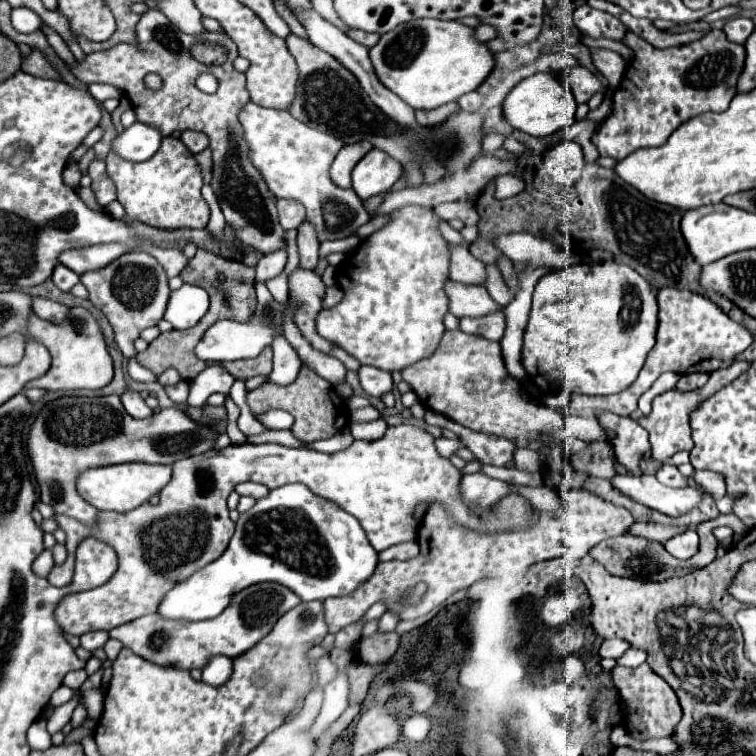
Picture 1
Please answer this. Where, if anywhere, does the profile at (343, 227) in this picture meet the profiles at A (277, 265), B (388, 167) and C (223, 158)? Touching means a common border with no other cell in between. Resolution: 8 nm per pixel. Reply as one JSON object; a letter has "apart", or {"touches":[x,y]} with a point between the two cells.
{"A":"apart","B":{"touches":[357,195]},"C":{"touches":[247,151]}}

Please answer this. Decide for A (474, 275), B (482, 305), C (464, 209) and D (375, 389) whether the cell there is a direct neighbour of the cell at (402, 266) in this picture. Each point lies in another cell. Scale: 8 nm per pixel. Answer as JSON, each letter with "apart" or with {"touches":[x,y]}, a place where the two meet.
{"A":{"touches":[449,262]},"B":{"touches":[447,295]},"C":{"touches":[437,213]},"D":{"touches":[376,368]}}

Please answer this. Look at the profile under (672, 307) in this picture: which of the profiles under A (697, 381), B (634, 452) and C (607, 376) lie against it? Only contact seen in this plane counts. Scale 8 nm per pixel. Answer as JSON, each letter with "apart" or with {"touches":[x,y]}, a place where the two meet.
{"A":{"touches":[695,372]},"B":{"touches":[614,413]},"C":{"touches":[641,367]}}

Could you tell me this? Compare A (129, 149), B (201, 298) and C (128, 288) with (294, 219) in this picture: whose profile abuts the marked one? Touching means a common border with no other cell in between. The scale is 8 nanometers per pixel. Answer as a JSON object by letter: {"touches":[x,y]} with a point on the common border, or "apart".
{"A":"apart","B":"apart","C":"apart"}

